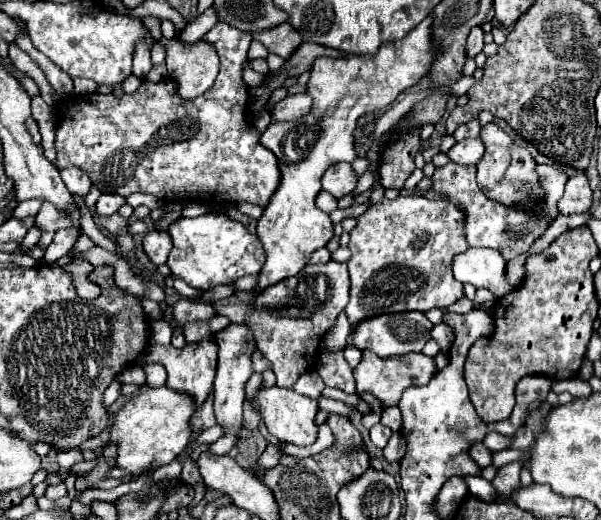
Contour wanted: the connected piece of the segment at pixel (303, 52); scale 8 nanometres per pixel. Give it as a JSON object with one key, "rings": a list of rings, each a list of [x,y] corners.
{"rings":[[[302,44],[302,46],[292,54],[292,58],[286,62],[286,64],[288,64],[288,78],[290,78],[290,76],[300,76],[300,74],[306,72],[308,68],[312,68],[314,60],[320,58],[320,56],[338,58],[338,56],[348,56],[348,54],[338,52],[338,50],[334,50],[334,48],[320,46],[320,44]]]}

